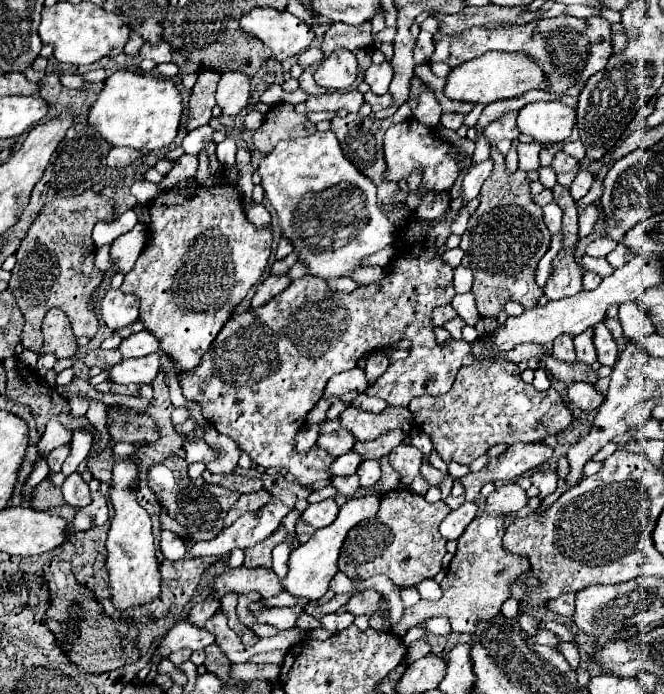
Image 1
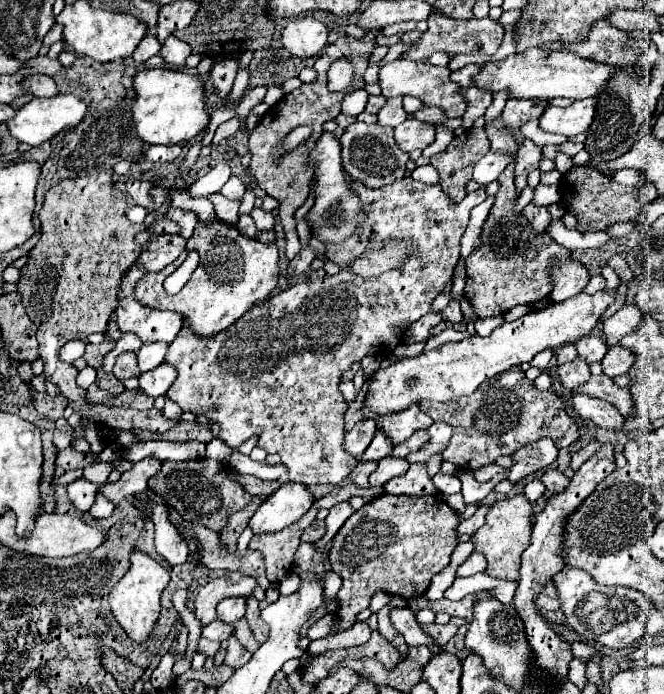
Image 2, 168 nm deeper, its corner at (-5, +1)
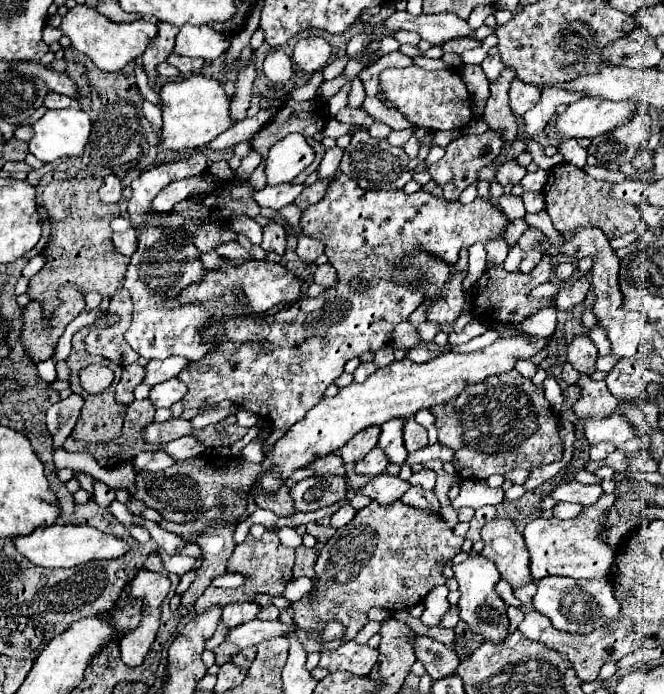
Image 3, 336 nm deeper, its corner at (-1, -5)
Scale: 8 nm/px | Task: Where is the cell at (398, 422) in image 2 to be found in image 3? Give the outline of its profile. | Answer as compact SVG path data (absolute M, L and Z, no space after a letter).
M409 419L403 429L405 447L409 453L415 453L417 449L423 449L427 445L427 429L421 427L415 419Z

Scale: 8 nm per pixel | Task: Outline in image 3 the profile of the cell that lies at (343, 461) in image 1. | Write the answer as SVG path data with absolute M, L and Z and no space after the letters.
M391 419L381 425L379 435L379 447L383 447L385 455L391 459L391 463L405 463L407 449L403 445L403 425L407 419Z

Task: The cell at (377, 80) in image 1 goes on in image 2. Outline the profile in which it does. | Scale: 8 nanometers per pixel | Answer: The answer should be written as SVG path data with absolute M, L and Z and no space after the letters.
M395 59L381 67L379 71L379 87L383 95L397 97L397 95L417 95L427 107L441 107L445 109L447 117L463 117L465 113L465 99L457 93L459 85L449 79L451 69L449 67L435 67L427 63L415 63L411 59Z

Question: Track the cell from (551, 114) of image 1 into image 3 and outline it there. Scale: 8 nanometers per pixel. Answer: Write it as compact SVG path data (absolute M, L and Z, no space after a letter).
M585 97L573 105L567 107L567 111L563 115L559 115L555 127L561 135L565 137L597 137L601 133L607 133L607 131L613 131L625 123L631 121L631 117L635 115L637 111L637 103L633 101L607 101L607 99L599 99L599 97Z

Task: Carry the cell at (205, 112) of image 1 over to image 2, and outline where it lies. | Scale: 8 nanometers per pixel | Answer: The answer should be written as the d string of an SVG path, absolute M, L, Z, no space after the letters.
M219 59L213 65L211 83L213 83L213 89L219 97L219 101L223 101L229 95L233 81L235 81L235 75L237 75L237 59Z

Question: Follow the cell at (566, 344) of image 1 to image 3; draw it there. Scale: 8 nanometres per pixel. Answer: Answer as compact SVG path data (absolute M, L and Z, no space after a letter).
M581 375L577 385L583 389L581 399L573 407L579 419L605 419L615 413L619 401L607 391L605 381L593 381L591 377Z

